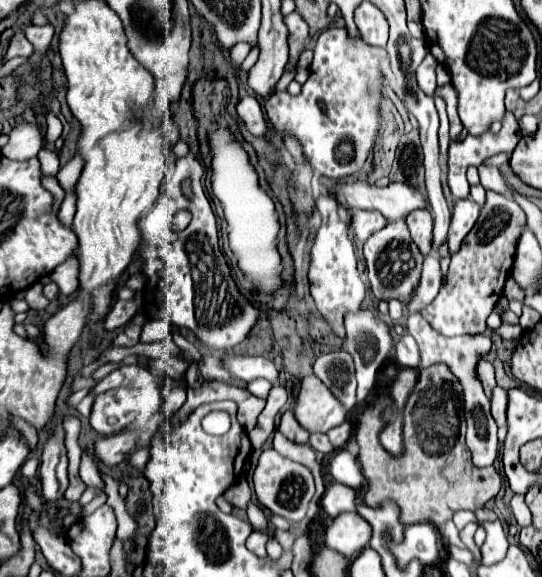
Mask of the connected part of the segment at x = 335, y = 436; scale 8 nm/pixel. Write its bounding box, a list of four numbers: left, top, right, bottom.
[327,421,351,449]

